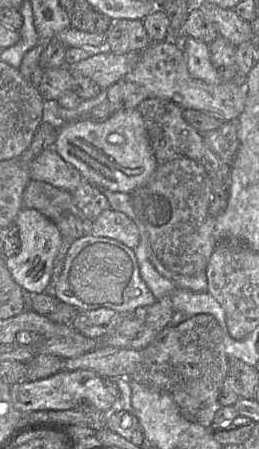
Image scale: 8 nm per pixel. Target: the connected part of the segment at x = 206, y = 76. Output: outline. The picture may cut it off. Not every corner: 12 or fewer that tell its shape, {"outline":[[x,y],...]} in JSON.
{"outline":[[183,37],[181,48],[192,77],[223,81],[211,64],[209,44]]}

